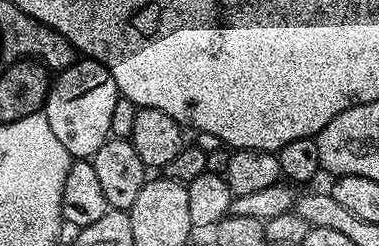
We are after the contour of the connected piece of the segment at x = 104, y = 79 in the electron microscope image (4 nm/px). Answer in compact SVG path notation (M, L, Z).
M88 57L75 60L51 81L44 113L56 140L68 148L71 159L93 159L95 152L111 138L112 111L116 108L119 96L116 80L112 80L112 72Z

